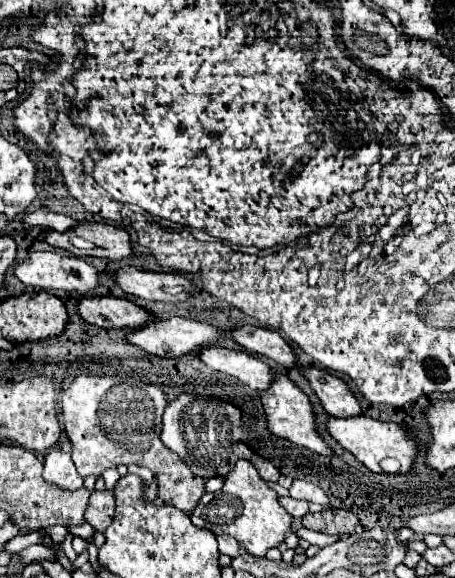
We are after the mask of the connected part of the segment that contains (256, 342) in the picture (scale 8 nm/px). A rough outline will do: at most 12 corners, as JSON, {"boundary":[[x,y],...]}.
{"boundary":[[238,326],[232,338],[248,352],[284,368],[298,362],[290,344],[274,330]]}

